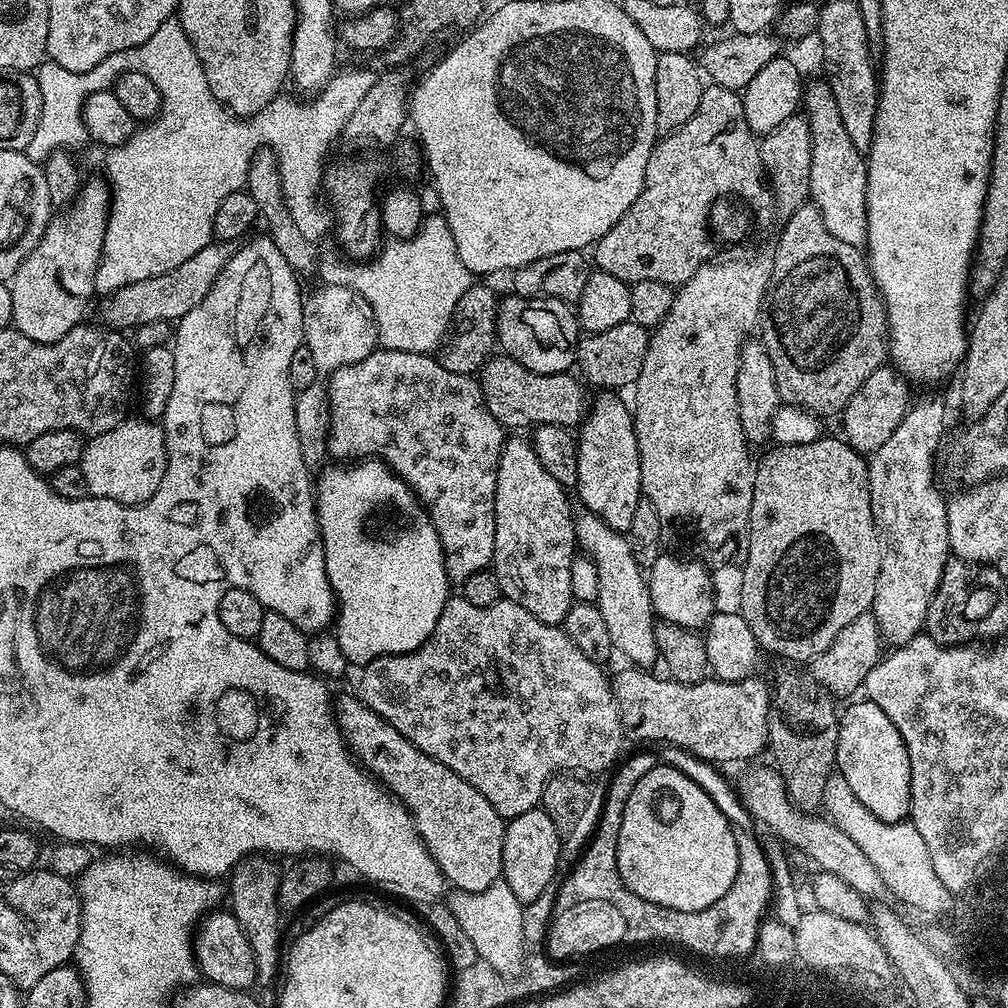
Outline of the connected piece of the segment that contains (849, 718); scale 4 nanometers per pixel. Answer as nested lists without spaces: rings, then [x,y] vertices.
[[[861,698],[857,704],[850,705],[842,712],[838,723],[840,729],[836,743],[836,768],[839,775],[846,778],[850,790],[854,790],[854,798],[858,798],[858,802],[862,802],[862,806],[866,806],[870,814],[874,814],[882,822],[901,823],[912,810],[911,762],[902,734],[894,726],[894,722],[886,718],[884,711],[867,698]]]

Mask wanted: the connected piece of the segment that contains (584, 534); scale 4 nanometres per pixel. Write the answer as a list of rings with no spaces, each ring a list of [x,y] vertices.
[[[584,510],[575,517],[576,543],[579,551],[594,562],[598,570],[598,598],[596,607],[602,610],[602,618],[610,629],[612,647],[617,653],[625,656],[625,661],[635,667],[651,669],[652,663],[657,663],[658,653],[655,642],[657,619],[652,610],[652,599],[646,587],[645,573],[634,562],[632,547],[627,535],[616,532],[605,522],[590,511]]]

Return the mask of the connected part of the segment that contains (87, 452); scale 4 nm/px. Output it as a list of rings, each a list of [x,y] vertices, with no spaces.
[[[126,418],[114,430],[91,437],[80,455],[80,469],[93,496],[123,504],[145,504],[160,488],[168,465],[168,445],[163,427],[151,419]]]

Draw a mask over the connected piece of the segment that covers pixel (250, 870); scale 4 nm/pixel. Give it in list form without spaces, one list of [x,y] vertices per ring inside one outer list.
[[[253,854],[240,861],[230,873],[230,911],[242,926],[246,938],[250,942],[250,950],[256,963],[256,978],[262,985],[268,984],[276,976],[276,967],[282,964],[282,948],[280,952],[280,878],[281,869],[276,869],[277,861],[264,854]]]

